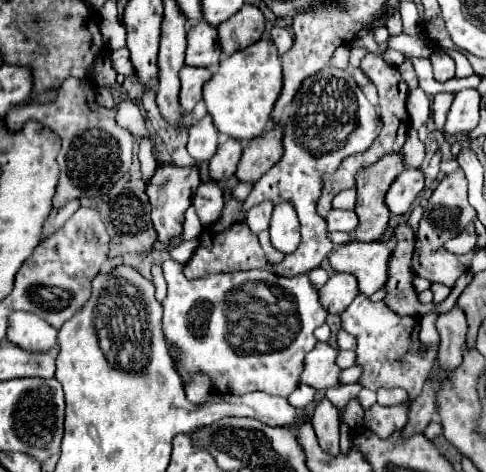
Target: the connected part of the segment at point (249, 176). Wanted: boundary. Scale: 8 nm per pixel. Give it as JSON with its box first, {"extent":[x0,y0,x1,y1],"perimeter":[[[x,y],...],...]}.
{"extent":[236,125,282,181],"perimeter":[[[276,125],[274,129],[266,131],[266,135],[252,139],[250,147],[242,153],[236,171],[238,181],[258,181],[264,171],[268,171],[272,165],[276,165],[276,161],[280,161],[282,153],[282,131]]]}

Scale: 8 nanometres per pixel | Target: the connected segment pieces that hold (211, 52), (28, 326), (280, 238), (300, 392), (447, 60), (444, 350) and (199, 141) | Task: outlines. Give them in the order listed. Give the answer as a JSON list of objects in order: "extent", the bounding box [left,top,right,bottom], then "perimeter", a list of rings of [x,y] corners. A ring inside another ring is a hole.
[{"extent":[186,21,222,73],"perimeter":[[[200,21],[188,31],[188,47],[186,47],[186,65],[190,67],[206,67],[212,73],[218,67],[218,57],[222,49],[218,43],[216,27]]]},{"extent":[8,311,58,351],"perimeter":[[[16,311],[10,317],[8,341],[26,351],[52,351],[56,347],[58,331],[52,329],[44,319]]]},{"extent":[270,203,300,255],"perimeter":[[[280,203],[274,207],[272,219],[270,219],[270,243],[280,253],[288,255],[298,249],[300,243],[300,223],[296,217],[296,211],[290,203]]]},{"extent":[288,385,318,407],"perimeter":[[[298,385],[296,391],[288,397],[288,401],[290,401],[292,407],[306,407],[306,405],[314,403],[316,397],[318,397],[318,391],[316,389],[312,389],[308,385]]]},{"extent":[430,51,454,83],"perimeter":[[[432,51],[430,61],[432,61],[432,67],[434,67],[434,79],[436,81],[444,83],[444,81],[454,77],[454,61],[444,51]]]},{"extent":[436,307,466,369],"perimeter":[[[460,307],[450,309],[436,321],[440,333],[440,353],[438,365],[444,369],[456,369],[462,363],[462,345],[466,343],[466,317]]]},{"extent":[188,115,218,161],"perimeter":[[[206,115],[198,125],[188,129],[188,153],[196,161],[210,161],[218,147],[218,131],[212,125],[212,117]]]}]

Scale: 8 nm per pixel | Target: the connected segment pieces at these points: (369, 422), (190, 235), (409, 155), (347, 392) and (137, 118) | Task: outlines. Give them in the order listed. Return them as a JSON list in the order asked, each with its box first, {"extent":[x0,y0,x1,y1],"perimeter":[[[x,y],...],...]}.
[{"extent":[364,401,410,437],"perimeter":[[[410,401],[406,405],[394,405],[394,407],[372,405],[370,409],[366,409],[364,425],[378,437],[390,437],[394,431],[400,431],[406,425],[408,411]]]},{"extent":[182,207,202,239],"perimeter":[[[190,207],[186,211],[186,221],[184,221],[184,233],[182,233],[182,237],[184,239],[194,239],[194,237],[198,237],[200,231],[202,231],[202,225],[200,225],[200,221],[196,217],[194,207]]]},{"extent":[400,129,424,169],"perimeter":[[[416,129],[408,131],[406,143],[404,143],[404,147],[402,147],[400,153],[404,153],[406,167],[414,167],[414,169],[420,167],[420,163],[424,159],[424,143],[418,139],[418,131]]]},{"extent":[326,383,362,411],"perimeter":[[[352,383],[352,385],[340,385],[340,387],[330,387],[326,389],[326,397],[332,401],[334,407],[338,407],[338,411],[344,409],[344,405],[348,405],[350,399],[356,399],[360,393],[362,385],[360,383]]]},{"extent":[114,99,150,139],"perimeter":[[[130,99],[120,101],[114,111],[116,111],[116,123],[120,127],[134,133],[136,139],[144,139],[144,137],[150,139],[150,133],[148,133],[146,125],[144,125],[144,115],[140,113],[140,109],[138,109],[138,105],[134,101],[130,101]]]}]

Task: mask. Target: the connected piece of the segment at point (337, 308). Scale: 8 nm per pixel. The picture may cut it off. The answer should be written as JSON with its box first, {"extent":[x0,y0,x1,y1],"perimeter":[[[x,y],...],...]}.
{"extent":[318,273,358,313],"perimeter":[[[334,273],[318,291],[320,303],[328,313],[344,313],[344,309],[358,295],[358,281],[352,273]]]}

